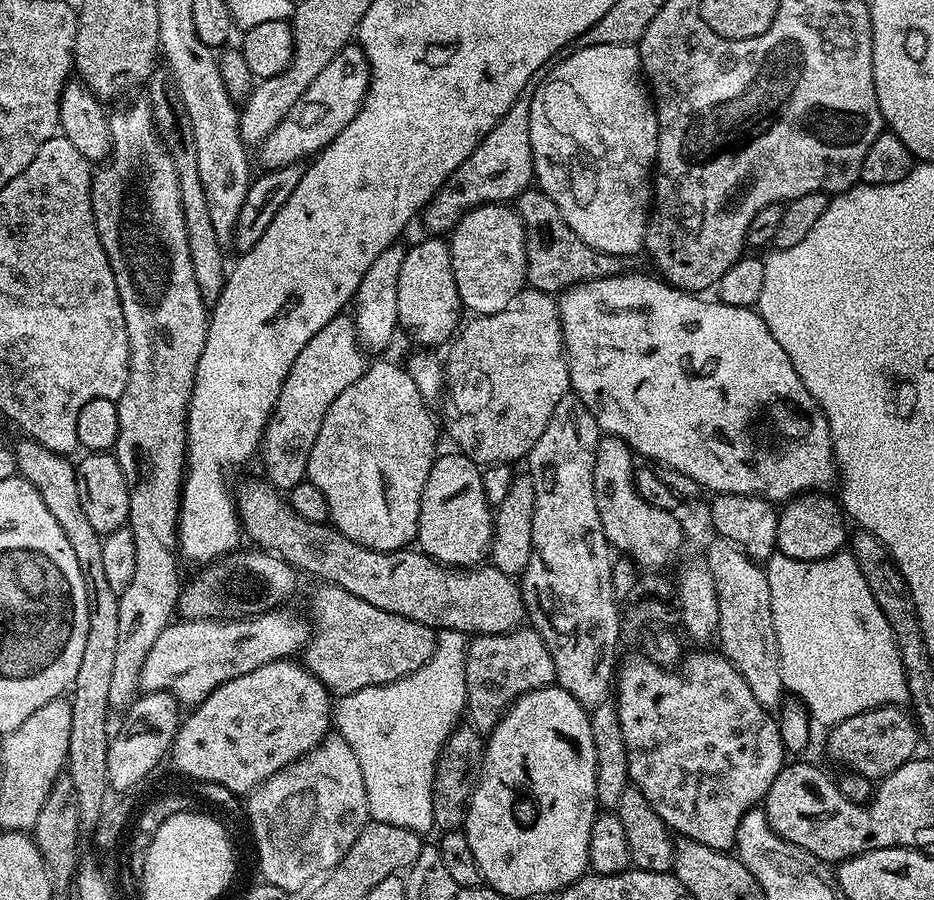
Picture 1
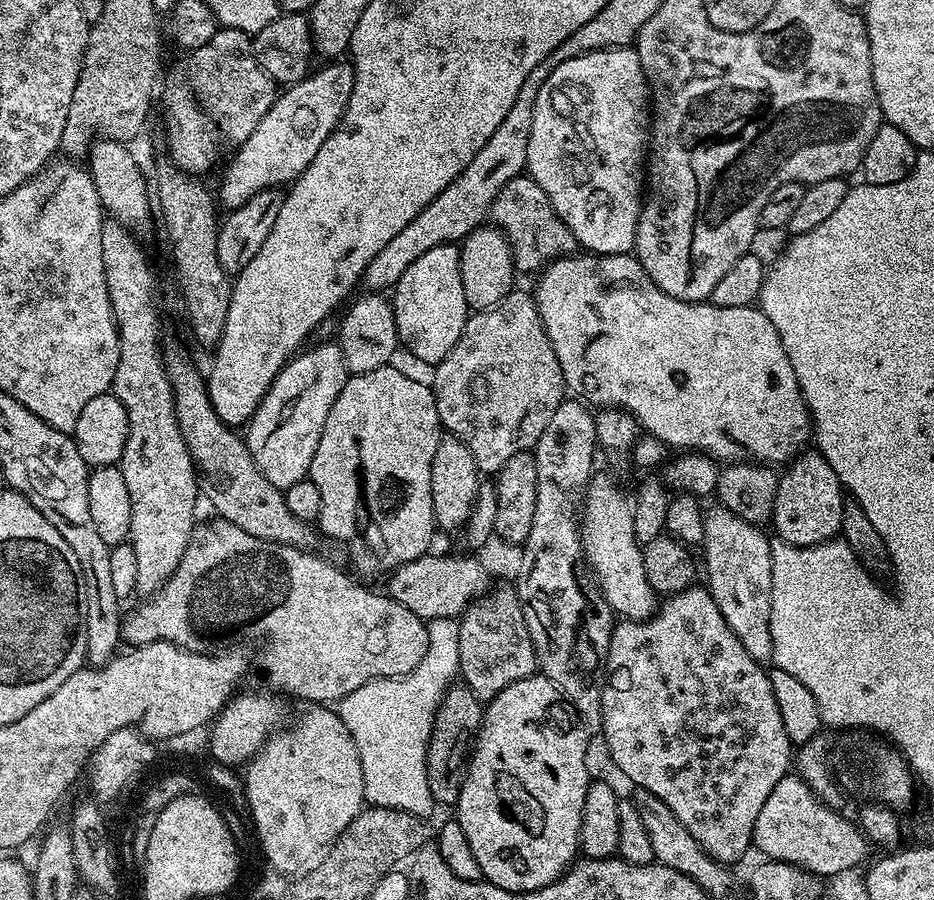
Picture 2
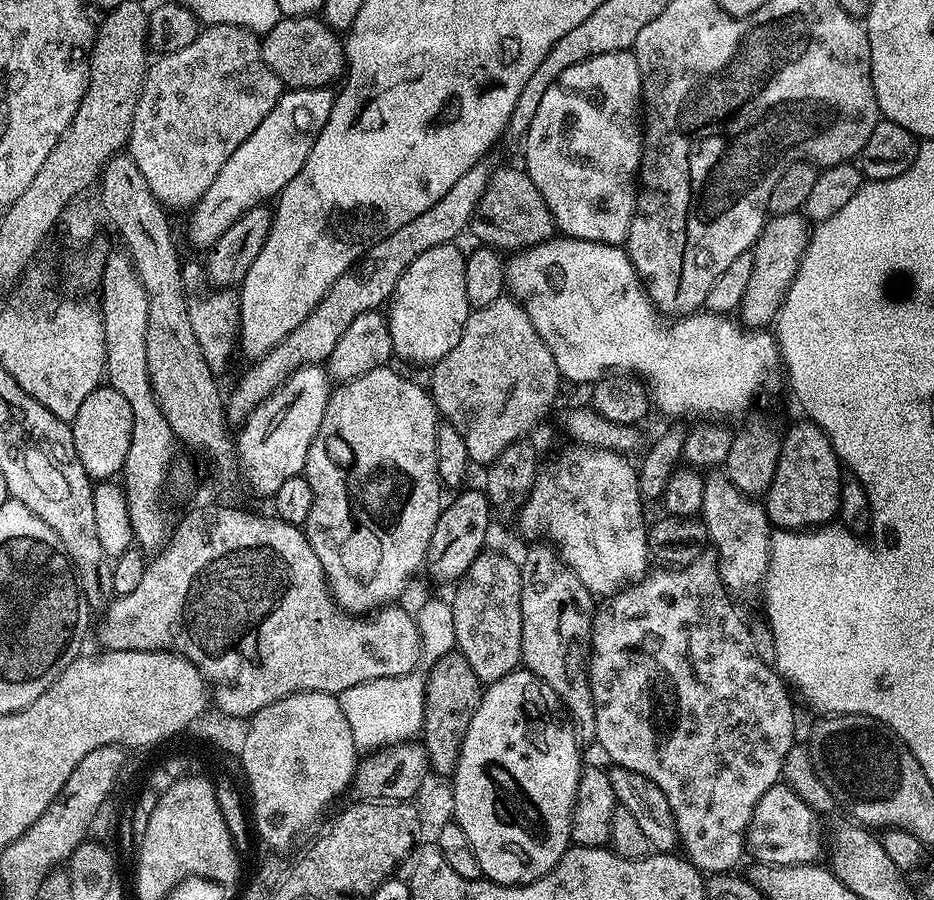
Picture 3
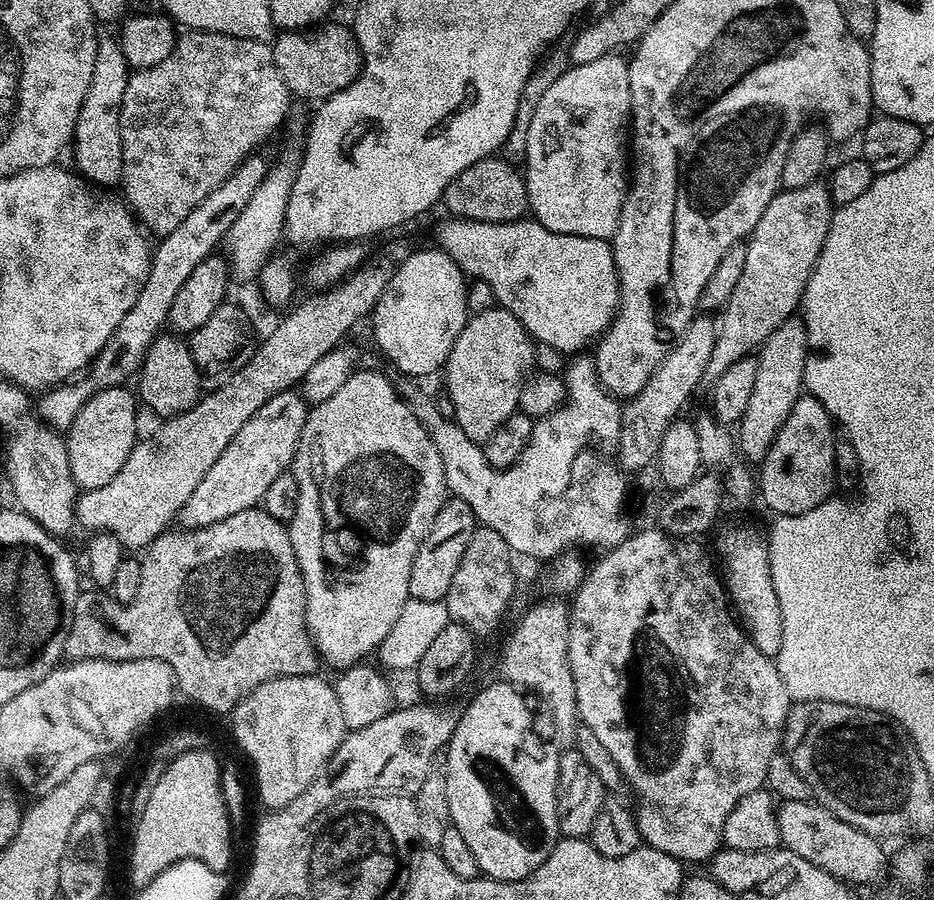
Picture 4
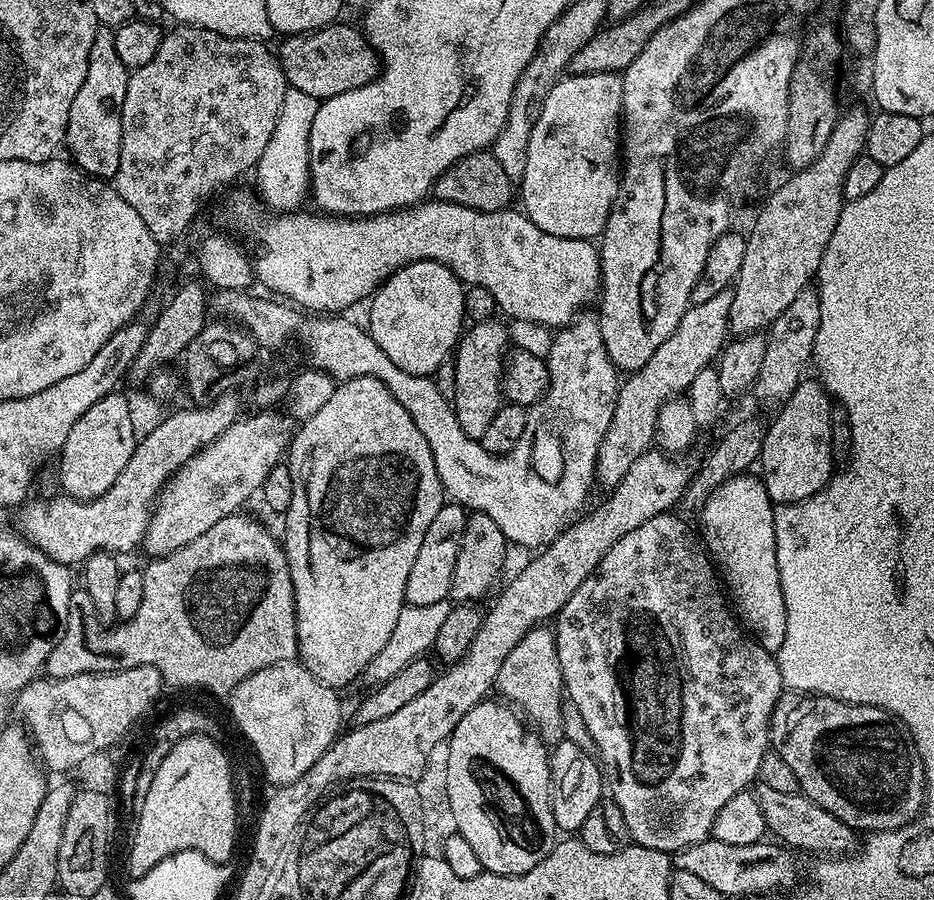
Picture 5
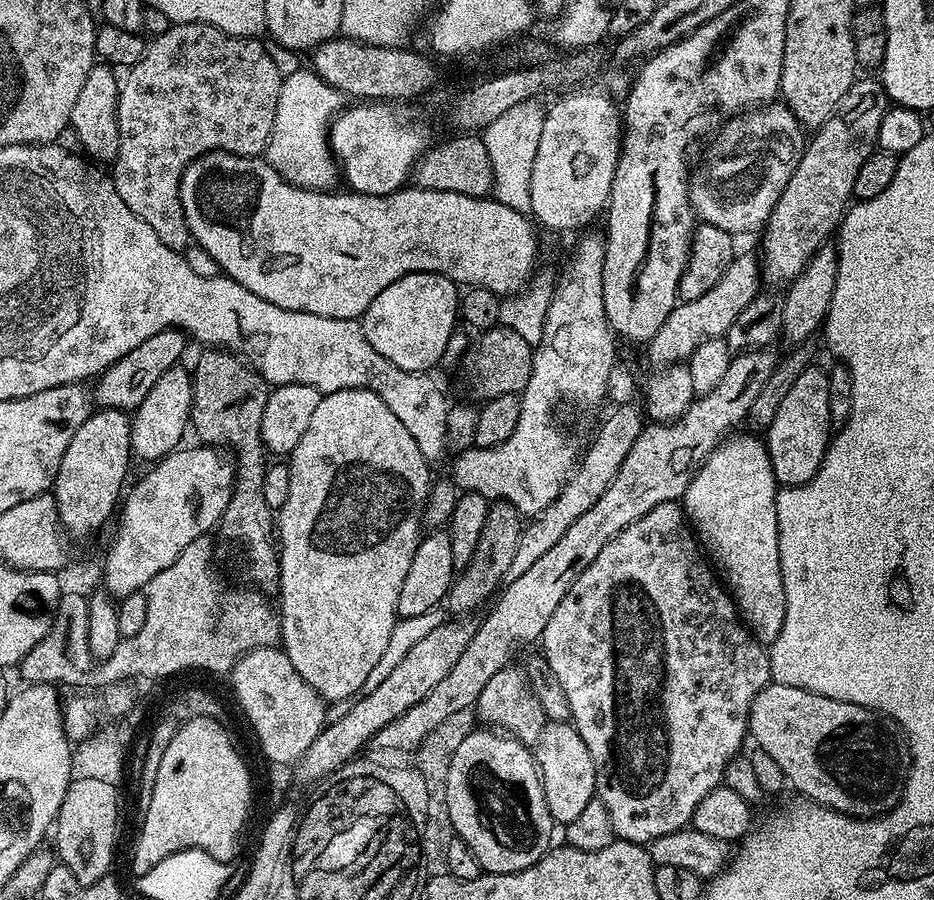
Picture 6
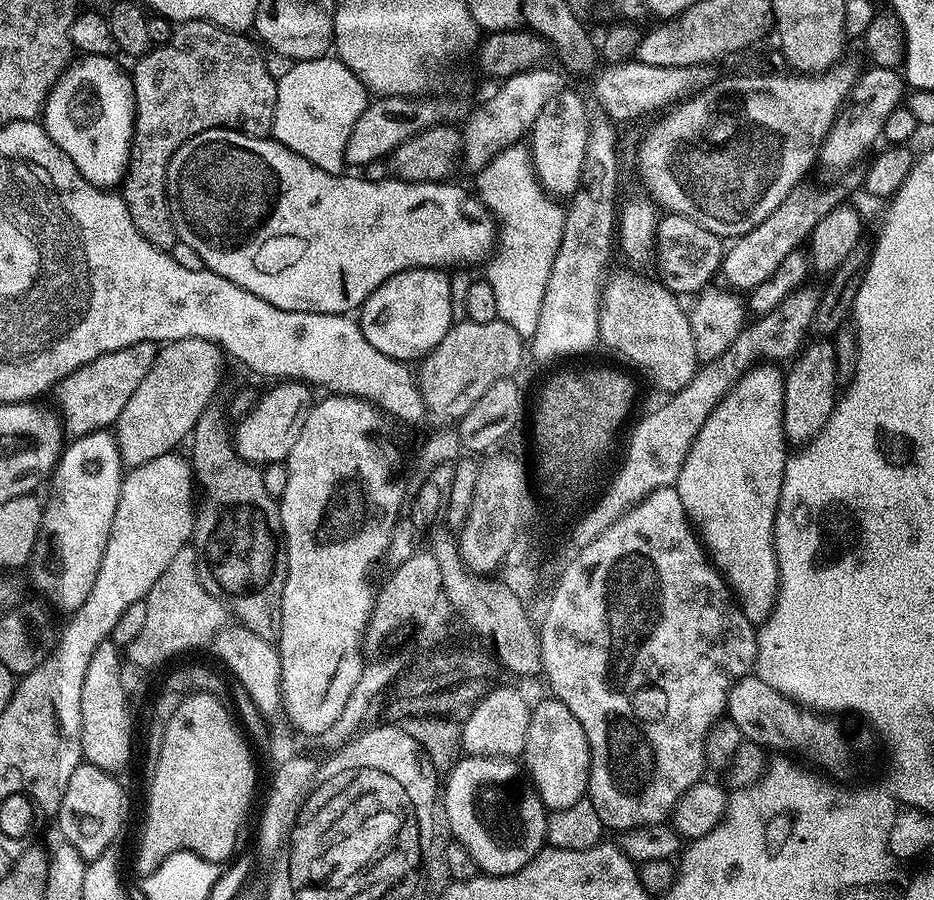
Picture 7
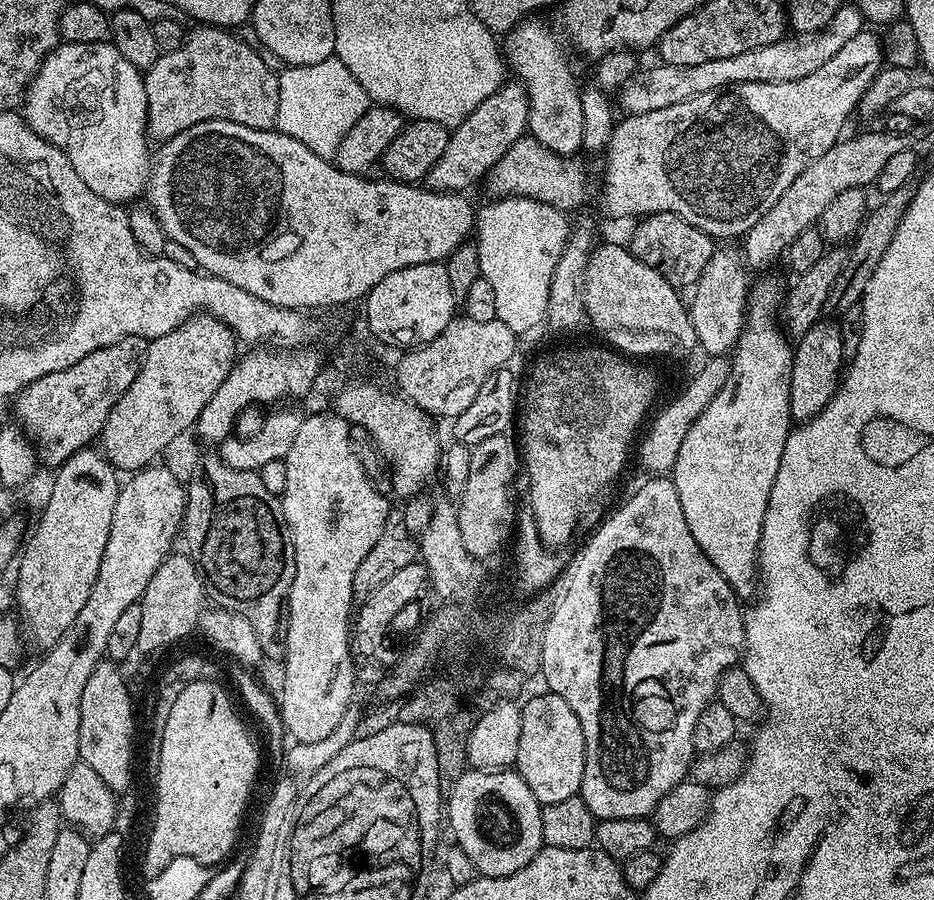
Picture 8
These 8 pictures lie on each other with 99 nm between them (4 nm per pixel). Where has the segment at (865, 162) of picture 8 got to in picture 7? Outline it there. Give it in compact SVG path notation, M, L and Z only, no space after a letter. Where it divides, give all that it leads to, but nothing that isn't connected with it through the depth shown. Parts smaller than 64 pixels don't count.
M798 186L784 199L778 206L778 210L774 210L774 214L770 214L758 226L754 226L754 230L750 230L744 236L735 237L727 245L724 253L724 262L722 265L722 280L729 284L729 289L744 288L743 290L751 290L756 288L762 282L766 282L774 274L774 270L778 270L778 265L782 263L782 258L786 258L786 254L797 251L811 236L814 226L818 226L818 222L826 214L830 214L833 208L841 203L840 200L844 196L843 190L836 186L832 192L824 192L822 194L812 194L804 189L804 186Z

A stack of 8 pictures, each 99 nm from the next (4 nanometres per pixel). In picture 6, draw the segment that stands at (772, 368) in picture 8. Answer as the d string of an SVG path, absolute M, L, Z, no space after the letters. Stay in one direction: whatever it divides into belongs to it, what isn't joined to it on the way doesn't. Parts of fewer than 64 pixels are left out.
M736 436L725 439L701 464L696 477L684 491L682 507L699 543L717 565L725 568L722 580L730 593L736 611L759 644L771 646L782 634L786 620L786 594L778 554L778 514L776 513L776 471L767 443L756 436Z

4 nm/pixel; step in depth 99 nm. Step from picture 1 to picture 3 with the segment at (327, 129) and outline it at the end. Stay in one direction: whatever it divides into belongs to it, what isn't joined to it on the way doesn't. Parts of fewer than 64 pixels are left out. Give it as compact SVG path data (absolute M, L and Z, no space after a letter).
M331 87L281 91L274 110L270 110L270 114L258 122L258 130L254 130L254 134L250 134L246 142L226 158L226 166L222 166L218 178L210 182L210 190L206 190L191 209L188 240L194 247L211 249L244 212L279 197L290 178L302 170L322 126L326 126L326 118L330 118L333 99Z

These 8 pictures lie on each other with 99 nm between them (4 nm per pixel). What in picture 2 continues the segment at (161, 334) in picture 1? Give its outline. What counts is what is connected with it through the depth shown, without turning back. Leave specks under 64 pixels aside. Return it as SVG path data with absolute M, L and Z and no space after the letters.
M106 222L102 226L102 266L120 339L118 370L114 370L110 391L120 399L122 406L126 406L126 418L130 418L126 450L122 450L118 465L122 470L122 478L126 478L126 490L130 494L130 534L127 543L131 544L138 565L136 592L151 594L162 588L174 575L176 567L182 562L186 546L192 541L193 531L198 524L198 469L191 461L188 444L176 421L172 384L168 380L162 352L160 356L160 284L156 281L156 272L143 246L136 240L139 239L122 224Z

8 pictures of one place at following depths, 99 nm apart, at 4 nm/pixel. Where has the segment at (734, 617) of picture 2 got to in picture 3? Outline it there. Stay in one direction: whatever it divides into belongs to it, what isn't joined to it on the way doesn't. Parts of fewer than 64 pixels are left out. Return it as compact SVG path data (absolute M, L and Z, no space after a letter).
M720 470L707 473L703 498L702 519L707 526L709 543L714 544L712 546L717 554L719 576L725 587L759 585L768 568L772 533L763 503L738 489L727 473Z

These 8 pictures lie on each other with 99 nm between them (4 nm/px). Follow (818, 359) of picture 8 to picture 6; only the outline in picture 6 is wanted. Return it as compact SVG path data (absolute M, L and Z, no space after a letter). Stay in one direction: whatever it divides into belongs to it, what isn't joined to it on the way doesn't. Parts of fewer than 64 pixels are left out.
M810 366L798 374L794 386L790 386L786 398L782 398L782 406L778 406L778 414L774 414L774 422L770 422L766 430L768 452L776 471L776 483L780 486L798 488L814 479L834 435L830 418L828 373L824 368L816 367Z

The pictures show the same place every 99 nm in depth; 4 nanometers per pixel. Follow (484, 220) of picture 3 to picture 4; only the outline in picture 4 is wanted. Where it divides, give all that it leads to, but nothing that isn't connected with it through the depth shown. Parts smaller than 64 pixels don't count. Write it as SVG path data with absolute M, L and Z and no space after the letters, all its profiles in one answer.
M495 155L466 166L450 186L446 186L442 197L443 207L448 207L453 217L465 220L485 220L486 222L510 222L525 219L529 211L528 188L524 185L523 175L512 164L496 160Z

